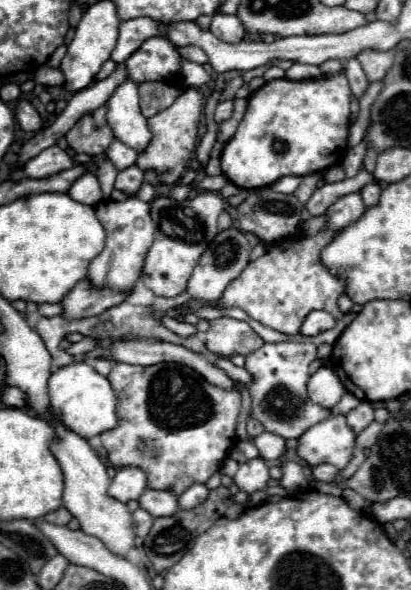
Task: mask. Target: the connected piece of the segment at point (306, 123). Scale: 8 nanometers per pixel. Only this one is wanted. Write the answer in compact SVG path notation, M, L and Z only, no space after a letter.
M345 75L321 77L309 81L289 81L275 79L265 83L259 91L249 97L247 113L237 129L237 133L225 143L221 151L221 169L225 177L241 189L261 189L269 187L285 175L311 175L333 165L339 165L347 153L347 129L349 129L349 99L351 89Z

